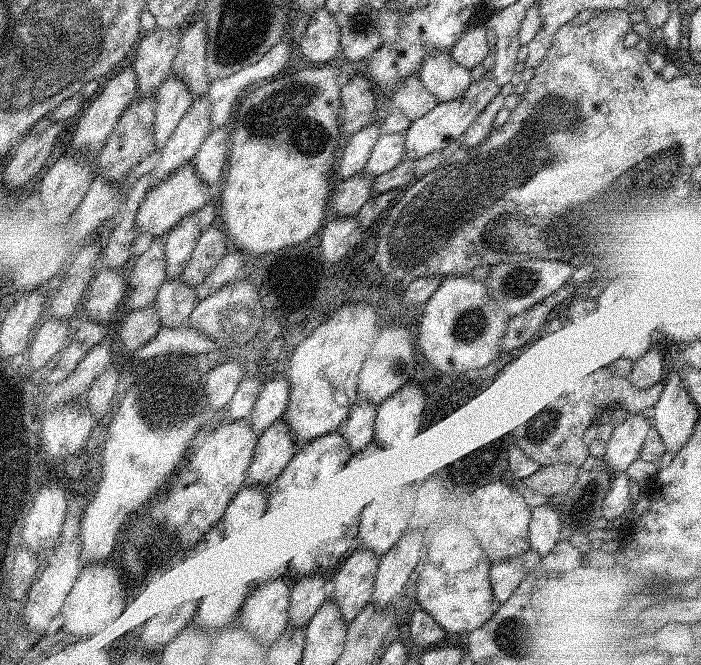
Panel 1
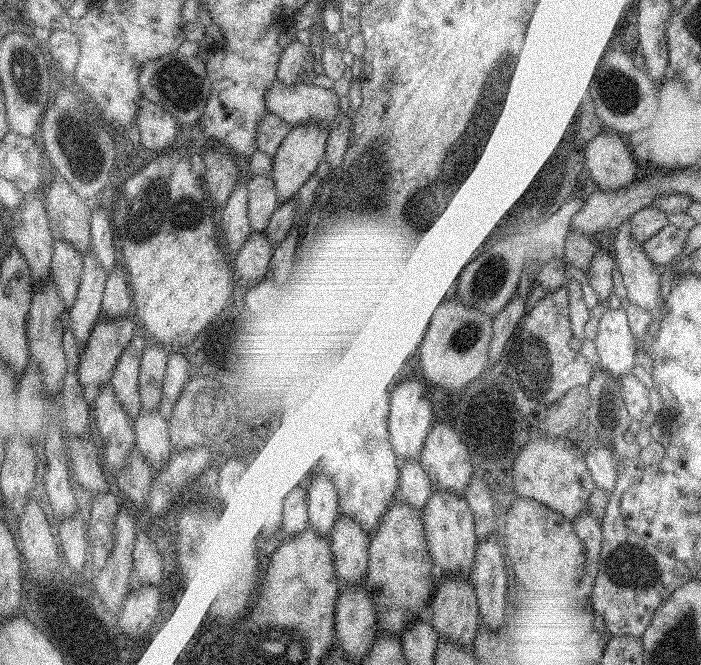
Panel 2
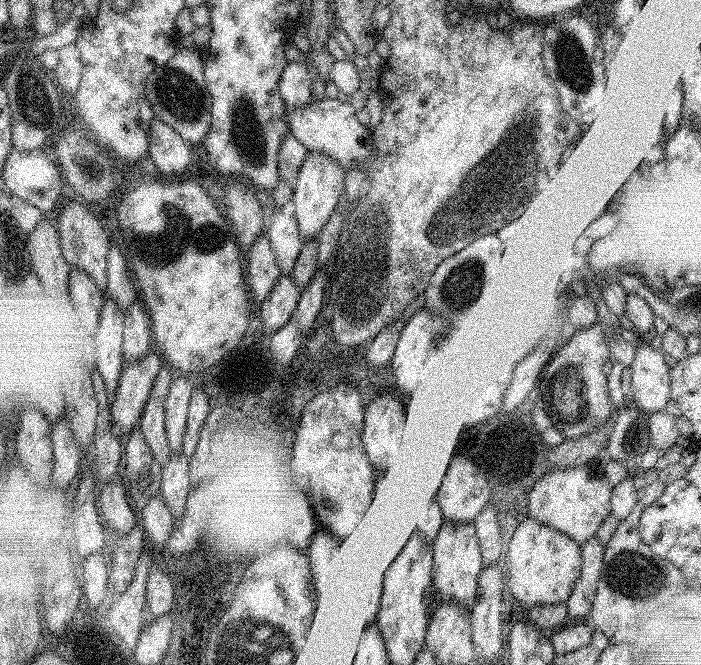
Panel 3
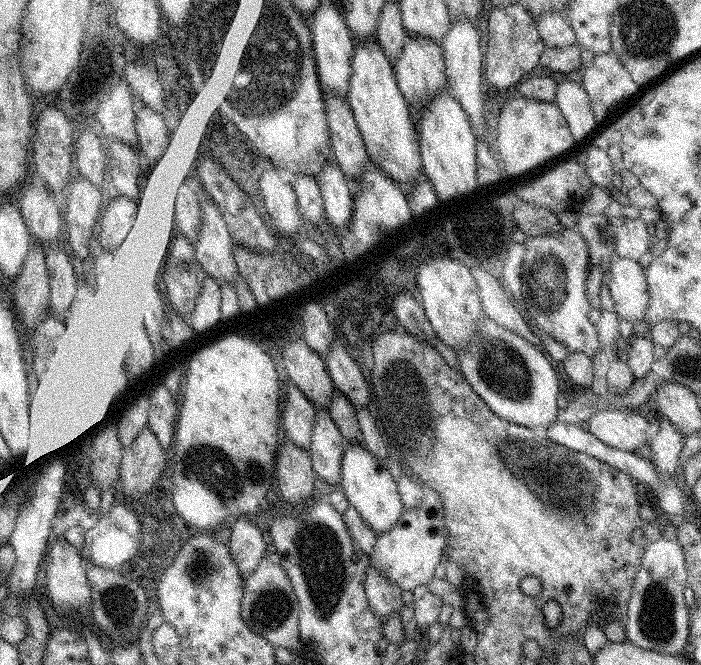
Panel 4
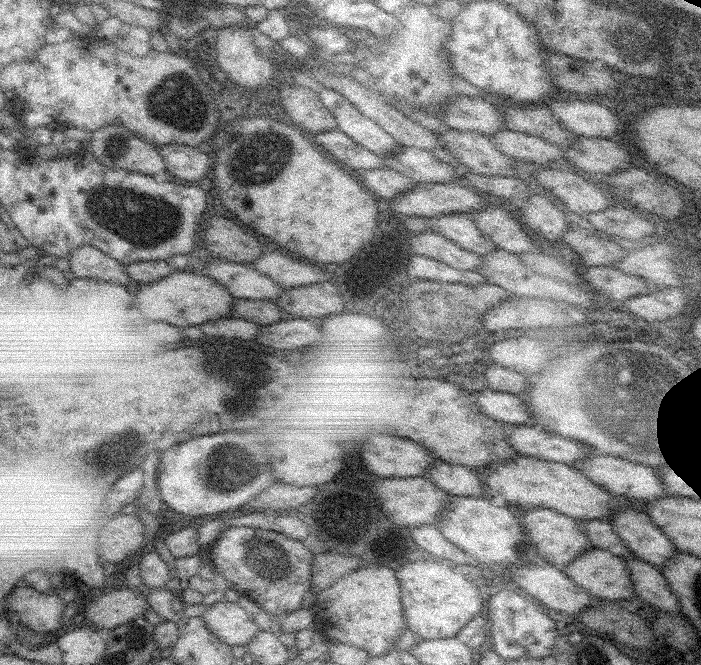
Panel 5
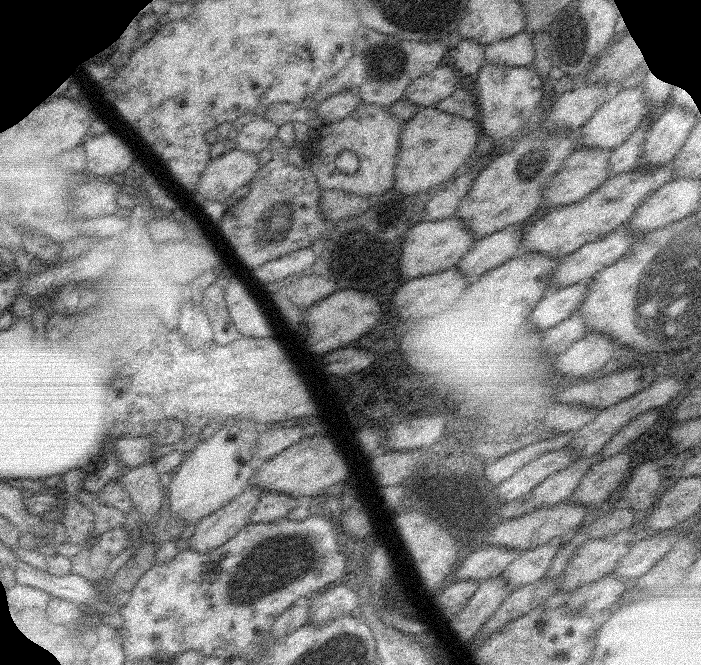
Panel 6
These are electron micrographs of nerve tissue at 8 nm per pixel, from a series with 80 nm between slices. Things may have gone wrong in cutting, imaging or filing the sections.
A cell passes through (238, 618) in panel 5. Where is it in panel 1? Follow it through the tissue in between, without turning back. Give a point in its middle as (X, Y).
(623, 446)

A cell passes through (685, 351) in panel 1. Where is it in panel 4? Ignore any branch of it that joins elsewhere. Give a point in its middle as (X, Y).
(681, 407)

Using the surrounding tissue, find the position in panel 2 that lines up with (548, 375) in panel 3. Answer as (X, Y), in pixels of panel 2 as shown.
(517, 350)

